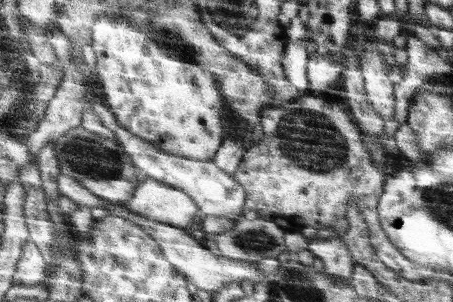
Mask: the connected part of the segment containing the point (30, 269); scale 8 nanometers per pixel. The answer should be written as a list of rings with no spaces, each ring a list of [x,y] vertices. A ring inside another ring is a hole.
[[[29,241],[25,245],[23,257],[18,266],[16,274],[17,282],[29,286],[43,283],[48,276],[49,264],[42,254],[40,246],[33,241]]]

